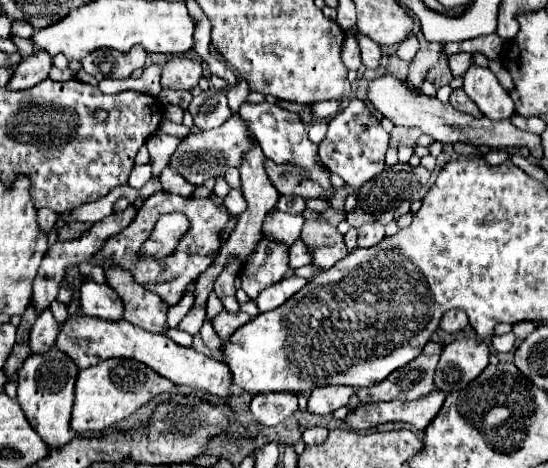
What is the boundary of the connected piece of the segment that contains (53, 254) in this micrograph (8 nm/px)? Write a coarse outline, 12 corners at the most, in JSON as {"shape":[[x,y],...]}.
{"shape":[[137,208],[113,212],[81,238],[55,242],[35,282],[37,312],[57,298],[67,268],[89,260],[131,224]]}

